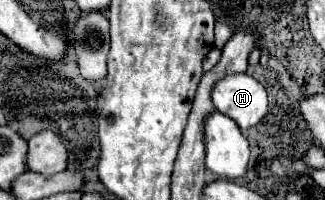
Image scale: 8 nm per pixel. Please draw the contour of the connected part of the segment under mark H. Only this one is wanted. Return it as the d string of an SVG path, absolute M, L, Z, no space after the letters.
M227 73L211 91L217 111L231 117L241 131L255 127L267 115L267 91L247 73Z

